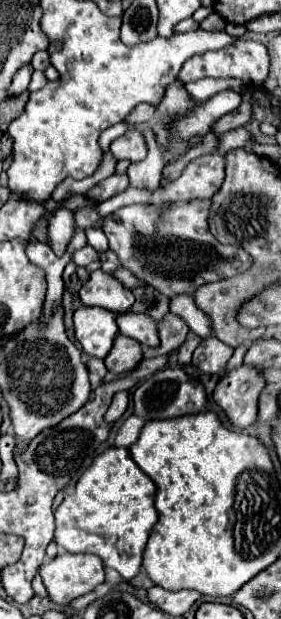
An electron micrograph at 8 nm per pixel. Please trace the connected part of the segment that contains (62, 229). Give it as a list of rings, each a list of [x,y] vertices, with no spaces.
[[[57,209],[47,225],[47,243],[55,255],[63,255],[69,239],[75,233],[75,223],[69,209]]]

